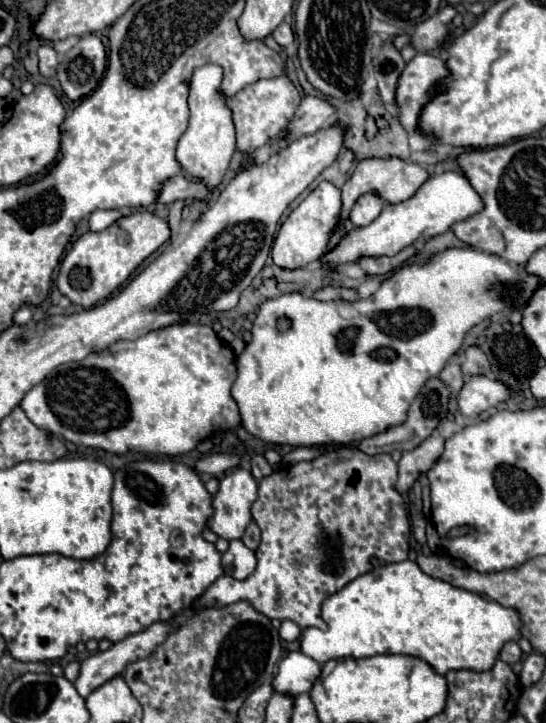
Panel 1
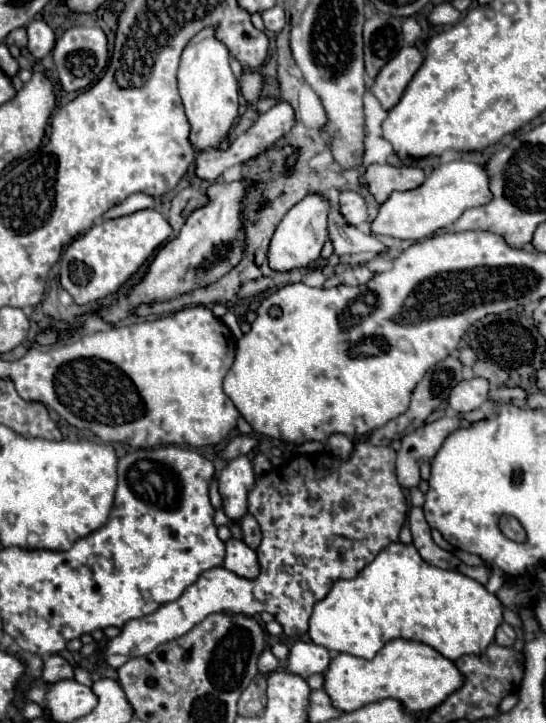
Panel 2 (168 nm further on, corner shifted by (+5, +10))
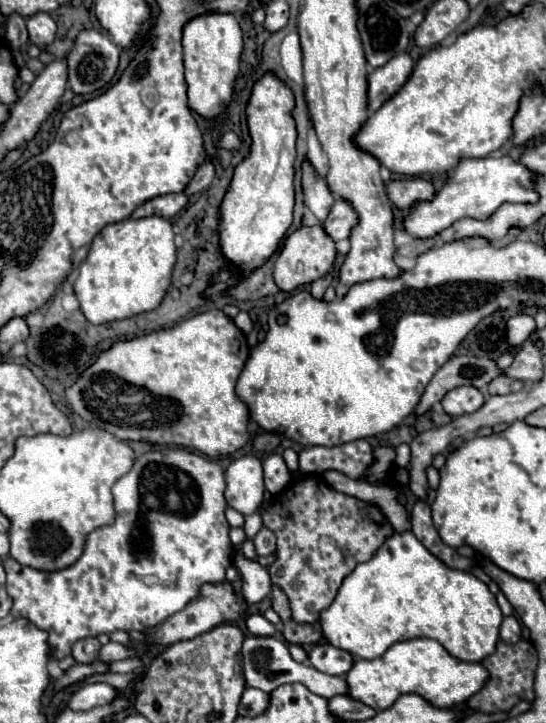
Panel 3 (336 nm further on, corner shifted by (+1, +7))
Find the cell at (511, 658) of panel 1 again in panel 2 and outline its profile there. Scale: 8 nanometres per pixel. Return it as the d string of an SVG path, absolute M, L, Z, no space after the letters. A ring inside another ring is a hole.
M503 622L503 624L497 628L495 642L497 642L499 646L513 646L513 642L515 642L515 630L513 630L509 624Z

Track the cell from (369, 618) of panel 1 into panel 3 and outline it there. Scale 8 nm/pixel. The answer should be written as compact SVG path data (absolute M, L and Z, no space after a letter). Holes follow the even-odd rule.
M395 531L383 541L383 545L369 561L359 563L343 579L335 601L321 611L319 621L323 625L323 635L331 645L361 659L377 659L393 643L399 641L429 637L439 641L453 657L461 661L483 661L495 651L503 615L495 601L495 595L483 581L479 581L471 573L447 567L441 559L429 553L411 531Z

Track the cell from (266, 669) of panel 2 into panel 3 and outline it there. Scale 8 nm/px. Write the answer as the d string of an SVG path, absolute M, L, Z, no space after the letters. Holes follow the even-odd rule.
M247 635L243 641L243 647L241 647L241 655L243 655L243 675L245 675L247 687L258 688L266 693L271 693L273 689L277 689L279 685L285 685L285 683L303 683L307 689L311 689L313 693L327 697L327 699L347 693L345 677L325 675L307 663L295 663L289 655L287 645L275 637ZM277 647L281 647L279 653L277 653Z

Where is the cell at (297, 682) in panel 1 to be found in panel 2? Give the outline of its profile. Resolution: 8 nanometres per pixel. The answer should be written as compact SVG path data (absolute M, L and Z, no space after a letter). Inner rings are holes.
M295 642L289 650L287 672L309 678L311 674L323 674L329 666L331 654L327 648L313 642Z

